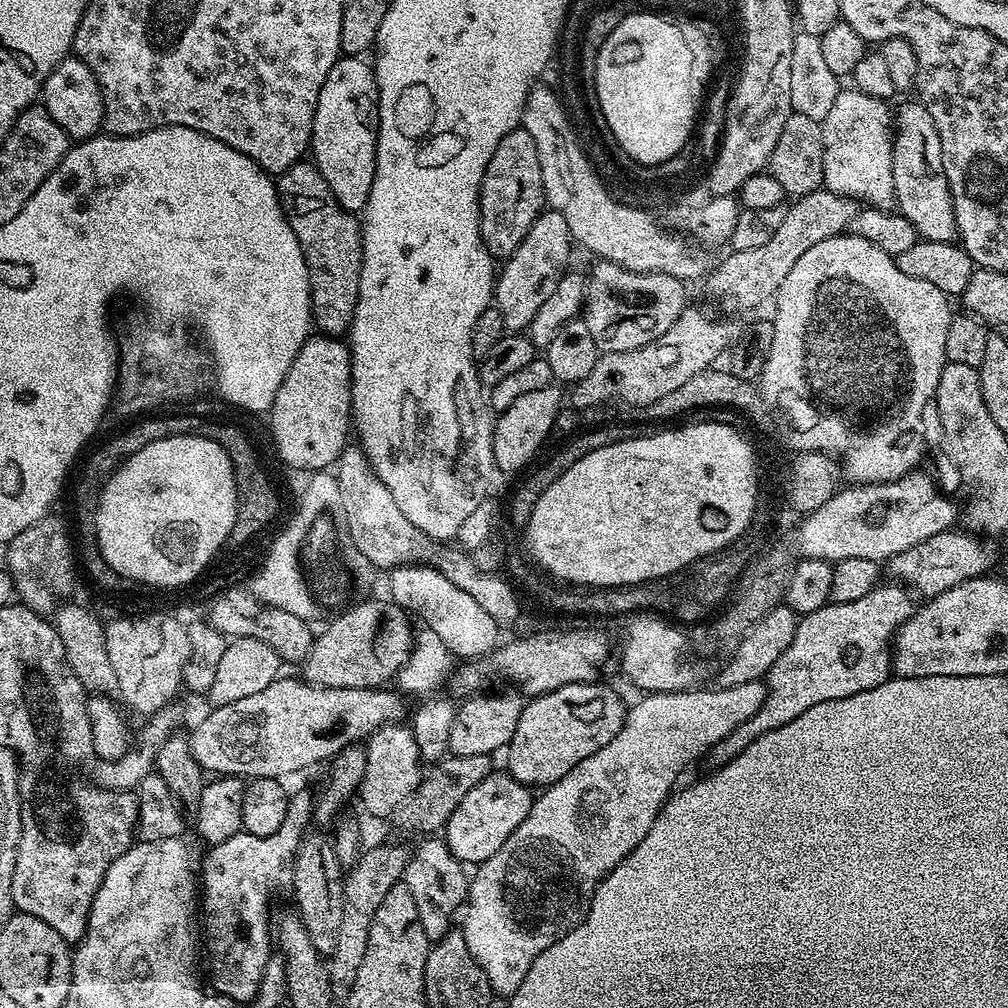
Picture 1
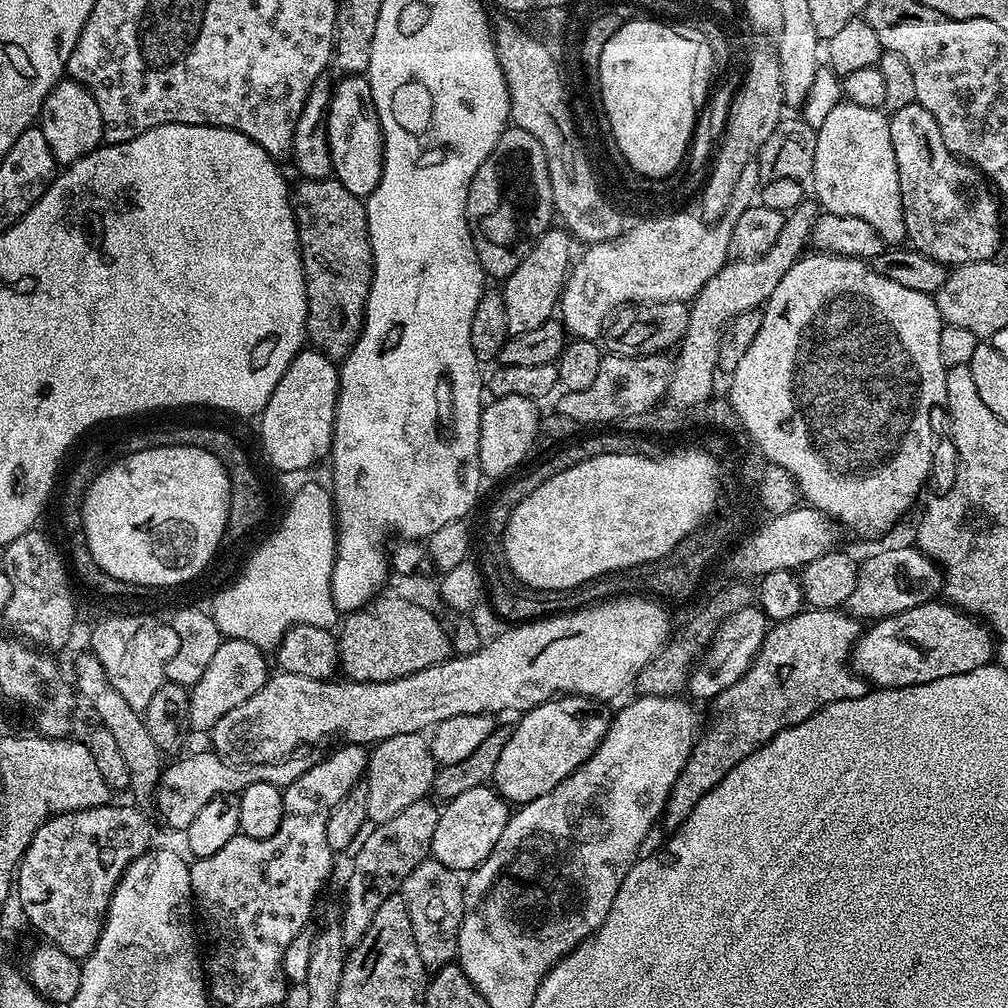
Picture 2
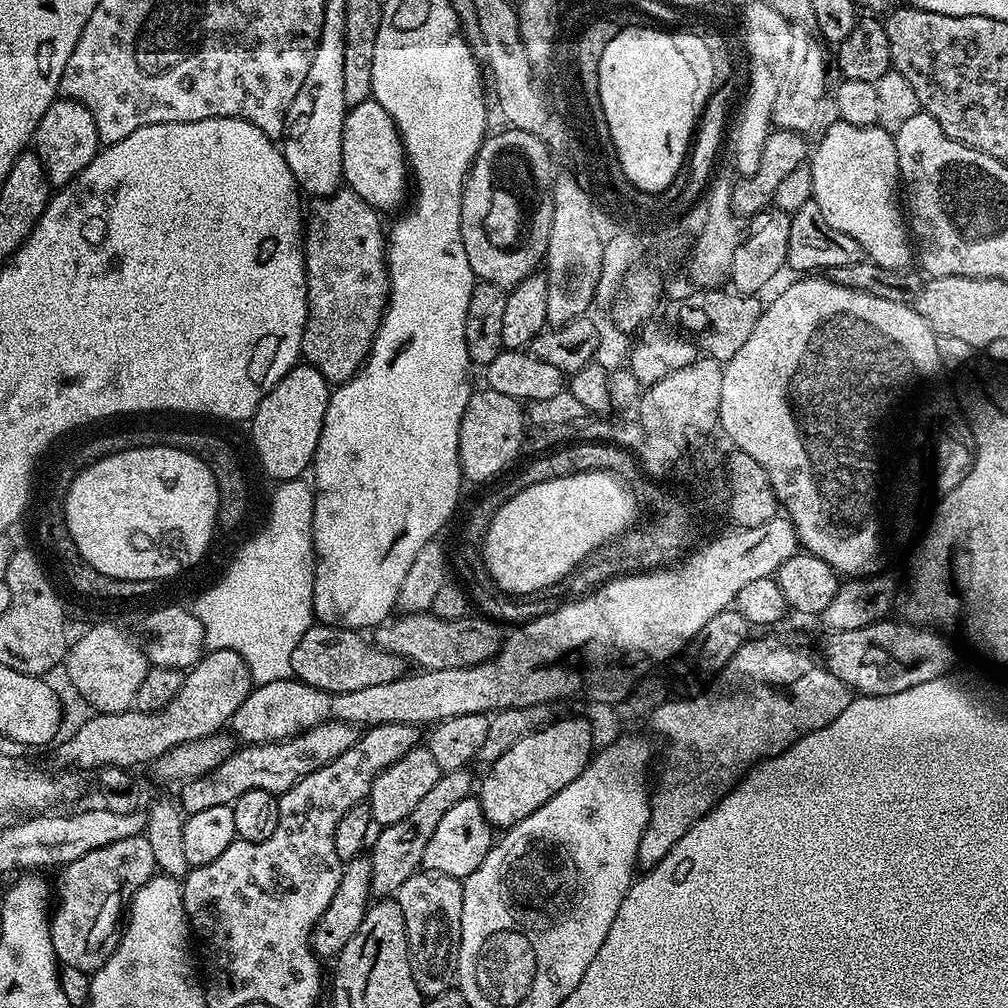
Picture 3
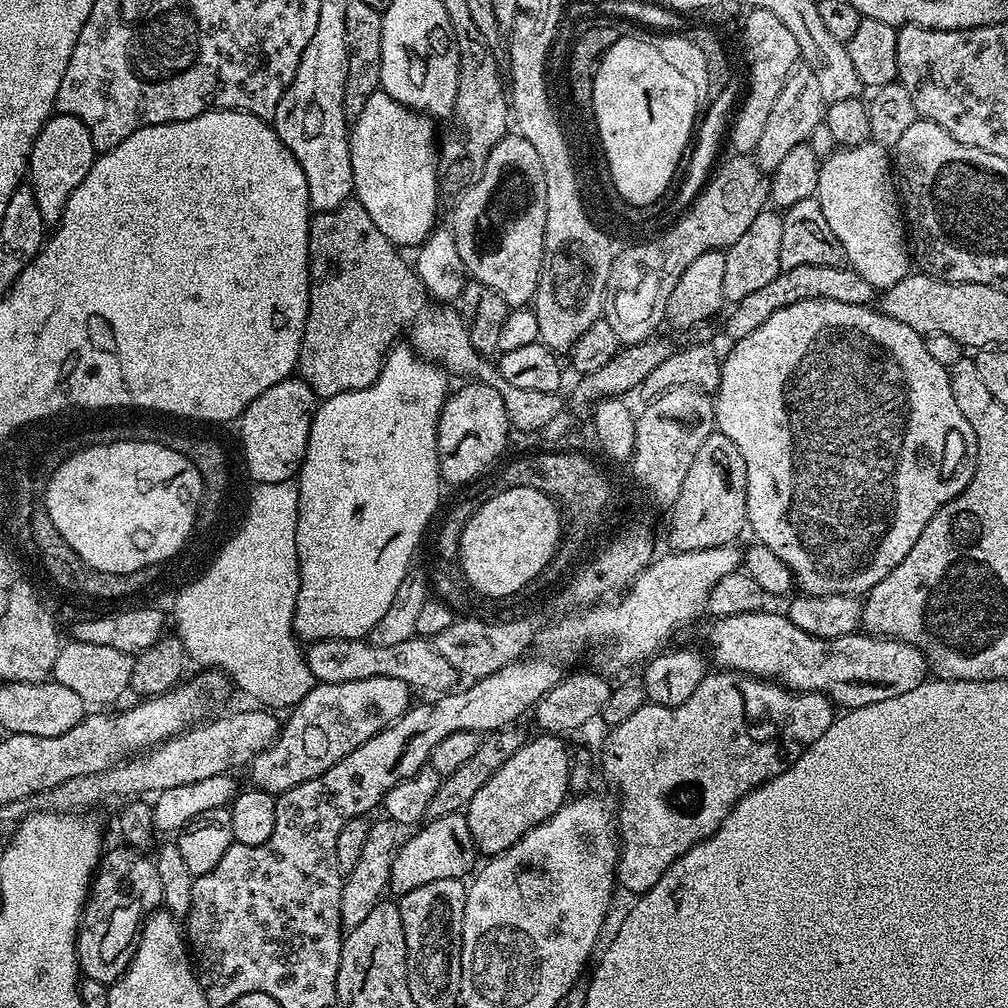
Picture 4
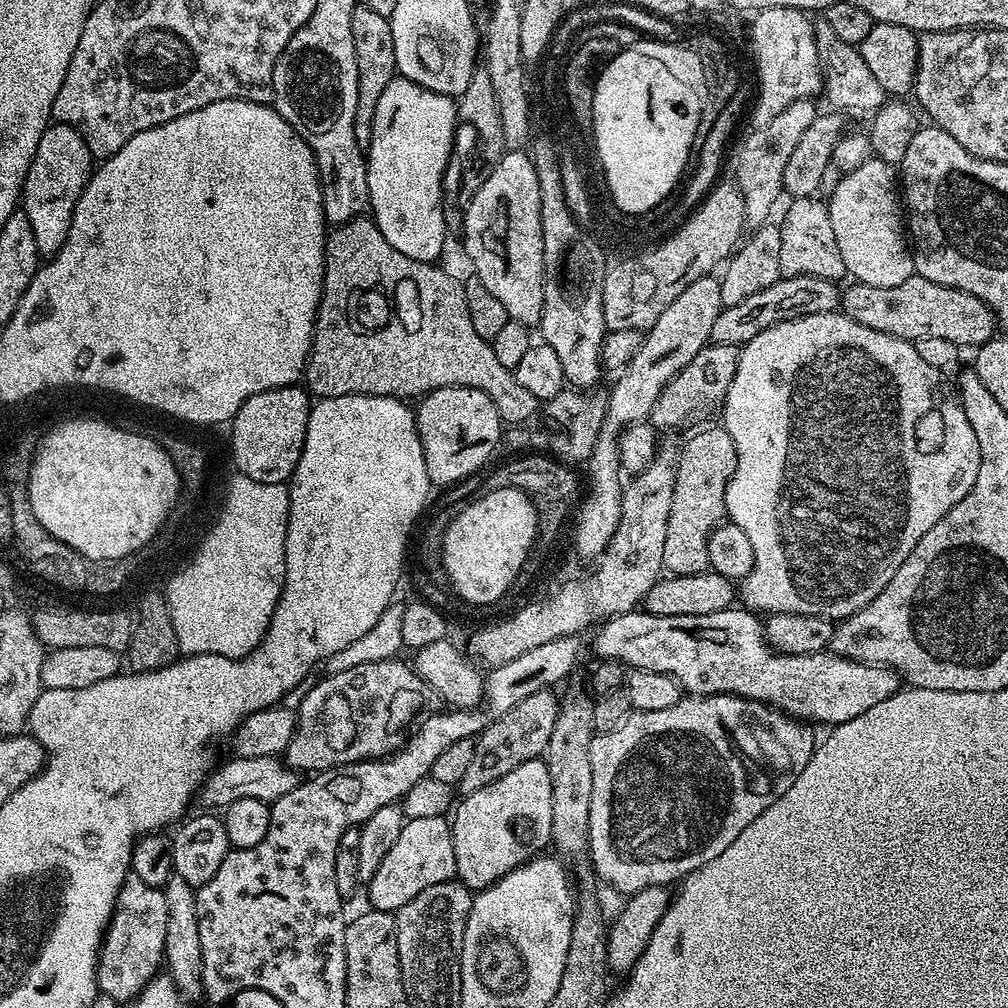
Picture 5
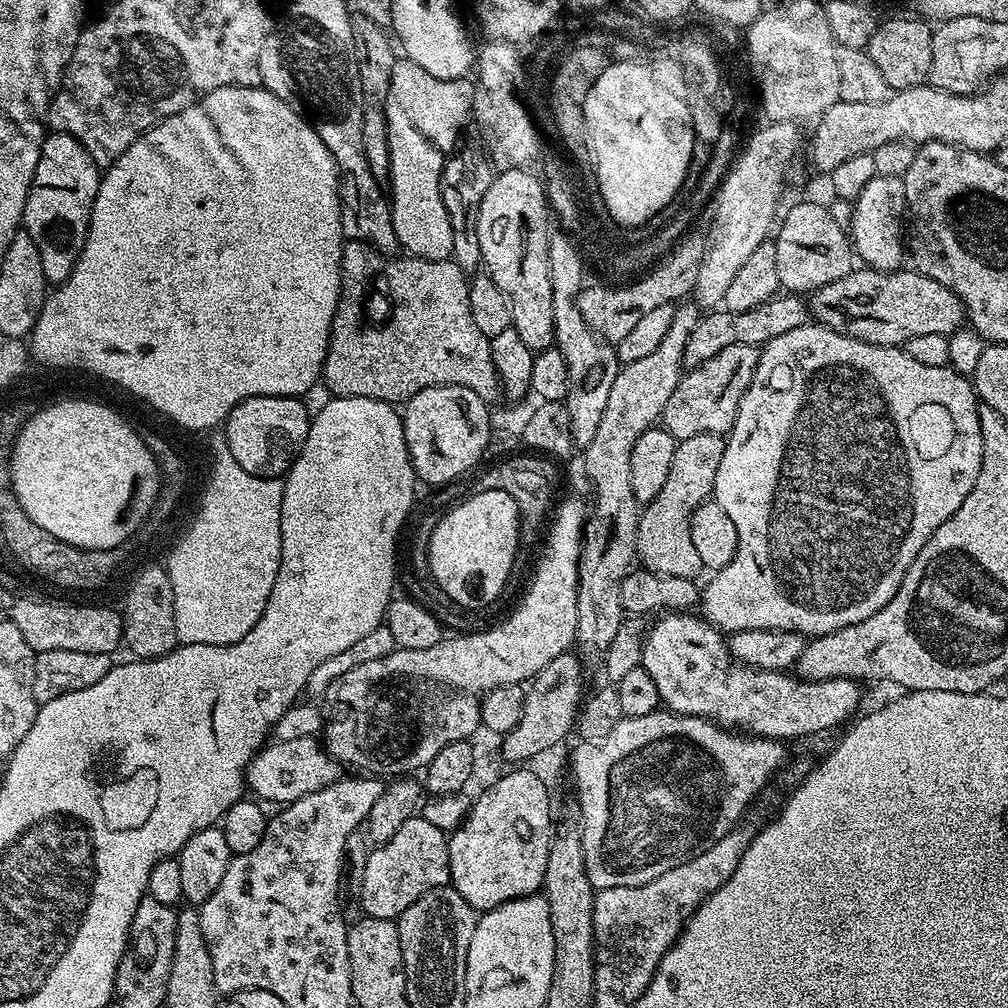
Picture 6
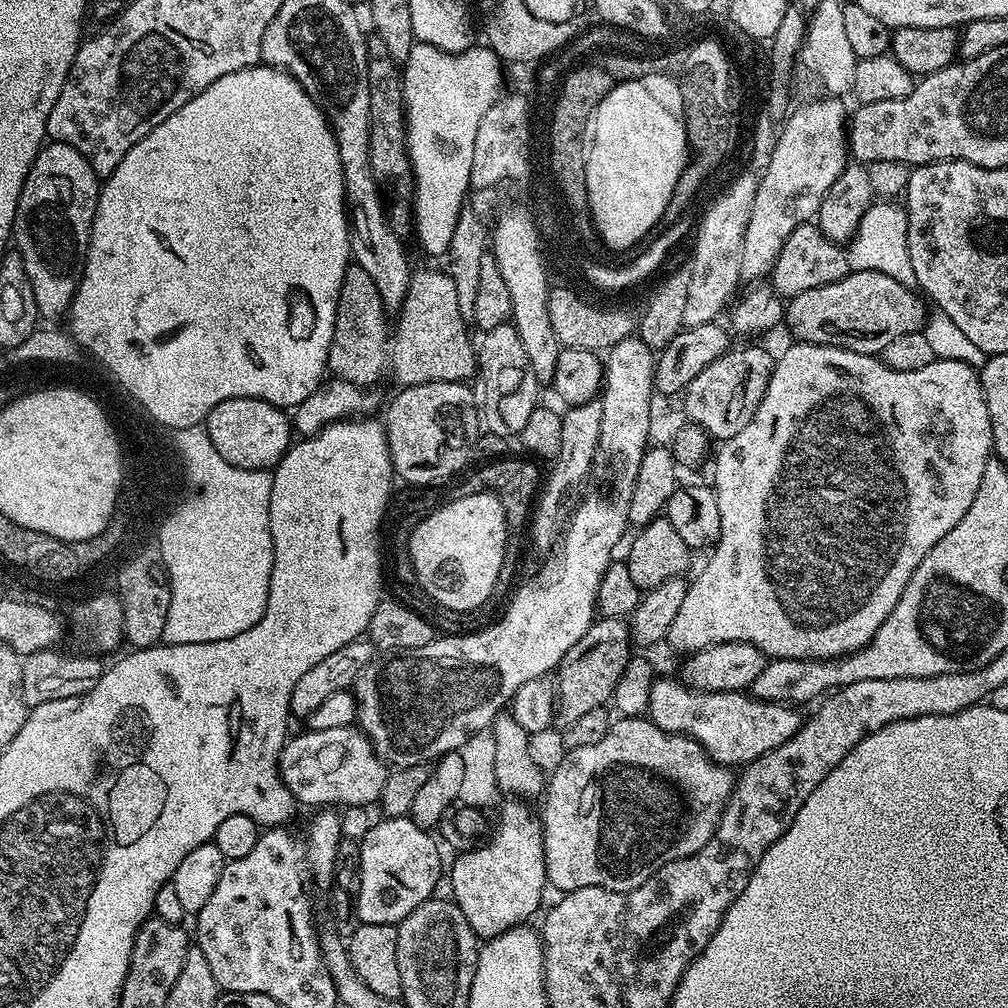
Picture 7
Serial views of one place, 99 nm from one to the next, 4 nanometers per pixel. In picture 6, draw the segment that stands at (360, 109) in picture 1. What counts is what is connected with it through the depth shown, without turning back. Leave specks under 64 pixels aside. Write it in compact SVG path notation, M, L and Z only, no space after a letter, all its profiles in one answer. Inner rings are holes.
M407 58L397 59L394 66L394 78L390 78L390 94L386 96L386 126L388 127L388 149L390 150L390 162L388 163L387 187L392 187L392 196L390 192L390 213L392 216L392 226L396 235L396 243L401 249L405 248L409 257L418 260L447 260L451 257L451 224L447 216L446 206L443 205L443 199L440 197L440 175L443 173L444 164L453 155L452 147L456 144L456 139L460 136L460 131L464 128L464 123L469 123L470 117L474 112L474 88L467 79L443 80L434 78L434 74L428 74L422 70L414 61Z

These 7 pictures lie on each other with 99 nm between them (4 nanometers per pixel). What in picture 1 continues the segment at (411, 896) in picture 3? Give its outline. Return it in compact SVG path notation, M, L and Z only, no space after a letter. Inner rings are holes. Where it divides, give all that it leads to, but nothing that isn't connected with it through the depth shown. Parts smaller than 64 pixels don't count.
M424 838L421 840L424 841L416 849L414 847L411 849L402 883L408 887L410 894L414 894L414 906L418 906L418 922L422 922L422 930L426 934L426 938L430 942L435 942L448 933L453 927L452 919L455 916L457 919L458 910L465 907L470 876L466 871L465 865L461 864L458 858L454 858L454 854L450 854L450 850L443 839Z

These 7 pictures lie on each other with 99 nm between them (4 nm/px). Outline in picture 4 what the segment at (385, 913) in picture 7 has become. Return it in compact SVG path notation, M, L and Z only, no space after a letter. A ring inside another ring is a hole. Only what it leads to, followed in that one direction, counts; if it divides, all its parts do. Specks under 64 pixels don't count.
M455 812L437 820L428 820L413 832L416 833L413 836L411 833L401 844L394 858L394 866L390 870L388 886L393 893L396 891L397 897L405 896L410 890L418 890L418 886L426 886L426 882L438 882L438 878L458 880L467 877L468 871L469 873L473 871L472 863L478 859L478 853L464 812Z

